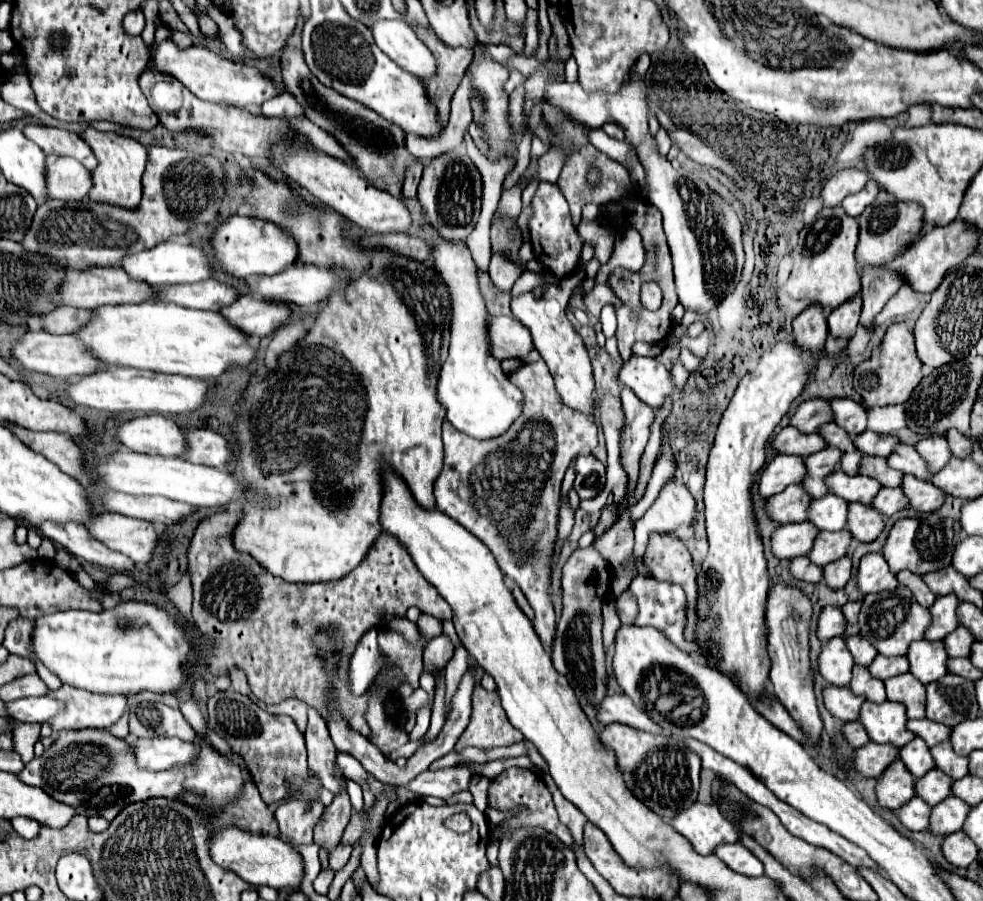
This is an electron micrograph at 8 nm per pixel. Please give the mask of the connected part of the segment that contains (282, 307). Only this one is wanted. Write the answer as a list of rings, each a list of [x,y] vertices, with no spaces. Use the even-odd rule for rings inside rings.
[[[240,295],[232,305],[222,307],[218,313],[252,339],[262,339],[290,321],[286,303],[260,303],[260,299],[252,299],[250,295]]]

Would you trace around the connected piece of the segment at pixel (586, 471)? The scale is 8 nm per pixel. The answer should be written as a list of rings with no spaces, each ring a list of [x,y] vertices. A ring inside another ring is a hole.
[[[580,455],[576,459],[576,481],[574,489],[580,499],[594,499],[604,491],[606,467],[594,455]]]

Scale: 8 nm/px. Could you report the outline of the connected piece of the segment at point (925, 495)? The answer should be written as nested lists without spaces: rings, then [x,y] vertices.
[[[904,475],[902,489],[908,495],[910,505],[924,513],[932,513],[932,511],[940,509],[946,499],[946,495],[944,495],[944,491],[940,491],[940,487],[936,487],[934,483],[928,483],[928,481],[920,481],[912,475]]]

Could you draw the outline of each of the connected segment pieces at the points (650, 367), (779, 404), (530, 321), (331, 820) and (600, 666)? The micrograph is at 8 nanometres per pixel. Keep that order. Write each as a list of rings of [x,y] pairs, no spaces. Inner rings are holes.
[[[630,357],[618,371],[618,379],[652,409],[662,407],[664,401],[676,393],[672,373],[650,357]]]
[[[780,341],[744,375],[722,415],[706,467],[704,515],[710,549],[698,575],[700,619],[696,625],[696,643],[704,651],[702,663],[718,671],[736,673],[740,687],[752,697],[762,693],[768,681],[764,603],[770,587],[764,545],[752,505],[754,475],[766,461],[766,445],[774,427],[788,413],[790,403],[802,393],[808,371],[816,367],[818,359],[828,357],[828,351],[822,351],[820,357],[812,359],[812,355],[804,355],[798,349],[794,341]]]
[[[574,271],[568,277],[562,279],[560,287],[548,285],[542,299],[534,299],[532,293],[524,293],[512,299],[512,313],[514,317],[528,327],[534,347],[540,351],[542,359],[546,361],[554,383],[556,383],[556,391],[562,399],[562,403],[566,403],[568,407],[572,407],[574,411],[586,413],[590,415],[594,409],[594,377],[592,377],[592,365],[590,365],[590,357],[588,351],[582,343],[582,337],[576,333],[576,329],[572,327],[572,323],[568,321],[564,309],[572,297],[574,287],[578,287],[578,283],[584,279],[584,271]]]
[[[340,791],[334,801],[324,809],[322,817],[314,825],[314,843],[334,849],[340,843],[340,837],[350,821],[350,799],[346,791]]]
[[[596,547],[576,549],[562,569],[562,617],[556,623],[556,633],[550,649],[552,665],[564,673],[570,687],[576,691],[580,707],[598,729],[596,707],[606,697],[606,667],[602,649],[602,601],[610,591],[610,563]]]

